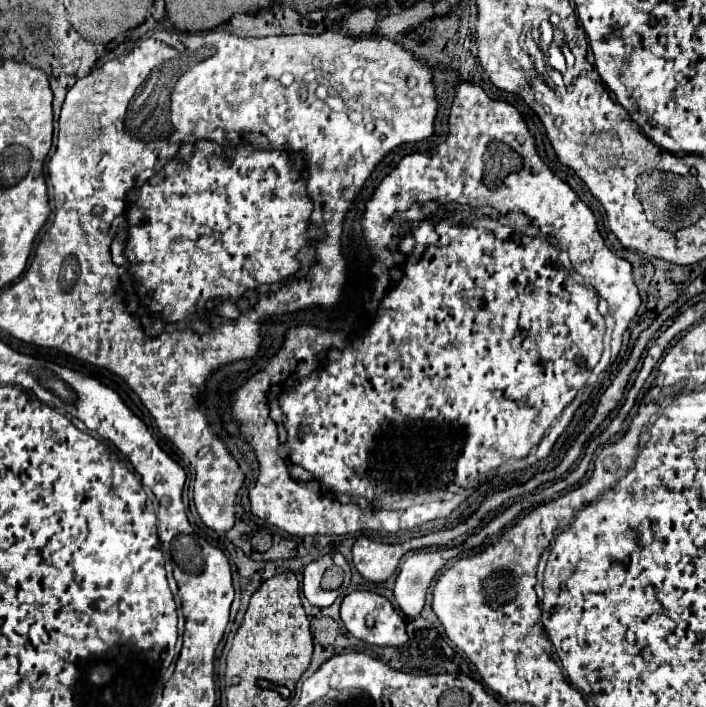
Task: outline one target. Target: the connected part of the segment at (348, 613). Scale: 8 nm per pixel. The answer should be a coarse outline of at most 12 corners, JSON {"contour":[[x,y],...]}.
{"contour":[[350,592],[346,630],[376,646],[402,646],[406,624],[376,592]]}

